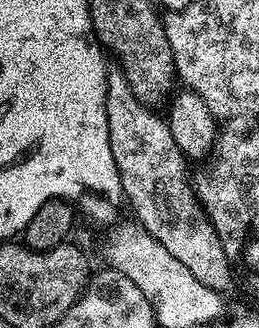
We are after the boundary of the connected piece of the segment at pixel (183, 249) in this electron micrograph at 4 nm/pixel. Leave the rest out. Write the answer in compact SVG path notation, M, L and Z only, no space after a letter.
M114 66L107 71L108 142L112 146L112 158L116 158L125 203L128 208L130 204L135 218L142 223L141 231L156 238L156 242L160 242L172 258L188 266L188 270L192 270L204 286L225 289L232 265L224 254L214 227L199 205L188 172L186 176L187 157L172 138L172 130L168 130L165 119L154 111L151 105L143 104L136 96L120 67Z

